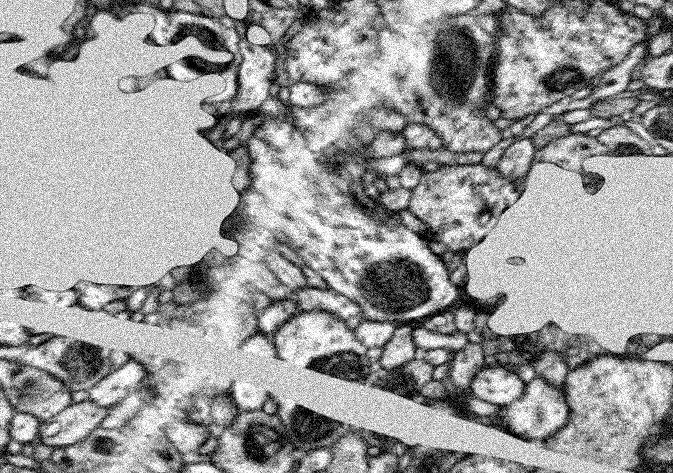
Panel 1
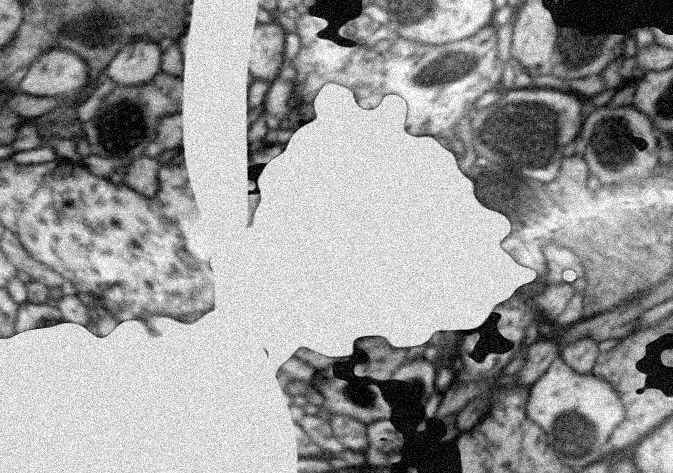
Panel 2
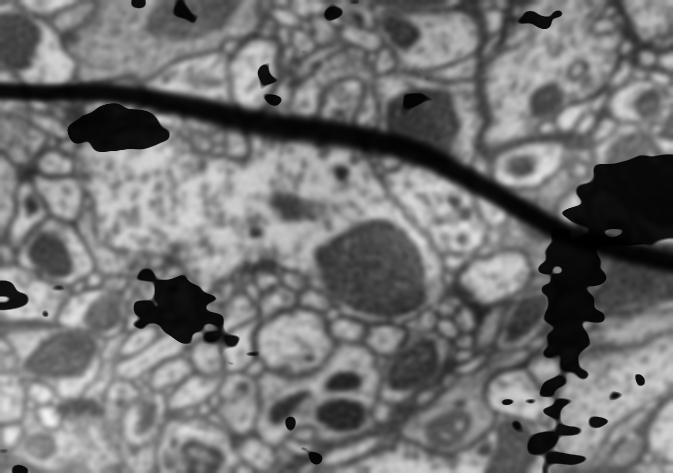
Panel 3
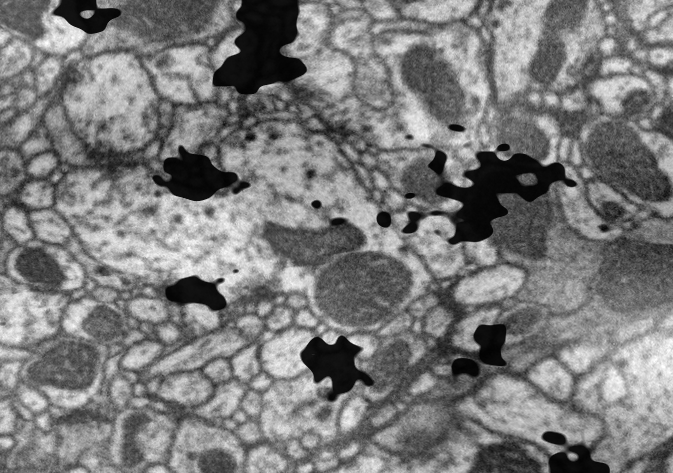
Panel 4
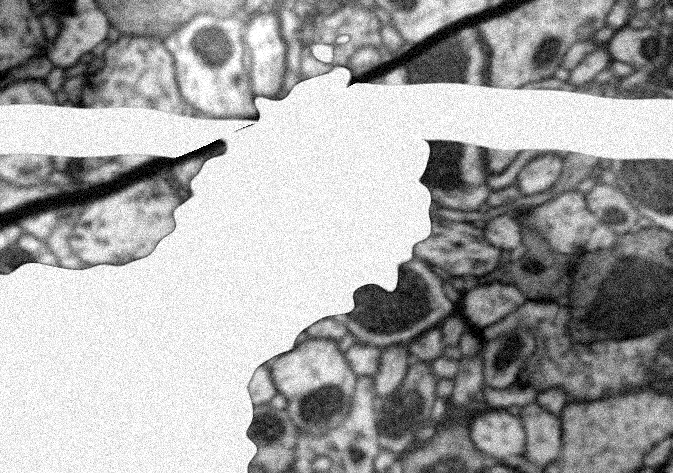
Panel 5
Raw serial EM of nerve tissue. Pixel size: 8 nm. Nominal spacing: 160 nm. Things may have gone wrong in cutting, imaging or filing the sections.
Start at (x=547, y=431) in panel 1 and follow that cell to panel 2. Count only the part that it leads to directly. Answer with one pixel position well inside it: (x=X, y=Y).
(x=582, y=354)

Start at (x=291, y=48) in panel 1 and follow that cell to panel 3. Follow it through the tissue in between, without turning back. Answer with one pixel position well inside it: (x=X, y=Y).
(x=349, y=64)

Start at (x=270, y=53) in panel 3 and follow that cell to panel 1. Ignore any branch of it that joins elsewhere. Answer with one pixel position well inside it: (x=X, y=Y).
(x=257, y=75)

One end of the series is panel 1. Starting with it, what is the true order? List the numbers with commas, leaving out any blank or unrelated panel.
1, 5, 3, 4, 2

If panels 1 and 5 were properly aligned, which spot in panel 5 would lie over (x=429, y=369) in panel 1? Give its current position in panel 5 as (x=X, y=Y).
(x=424, y=410)

